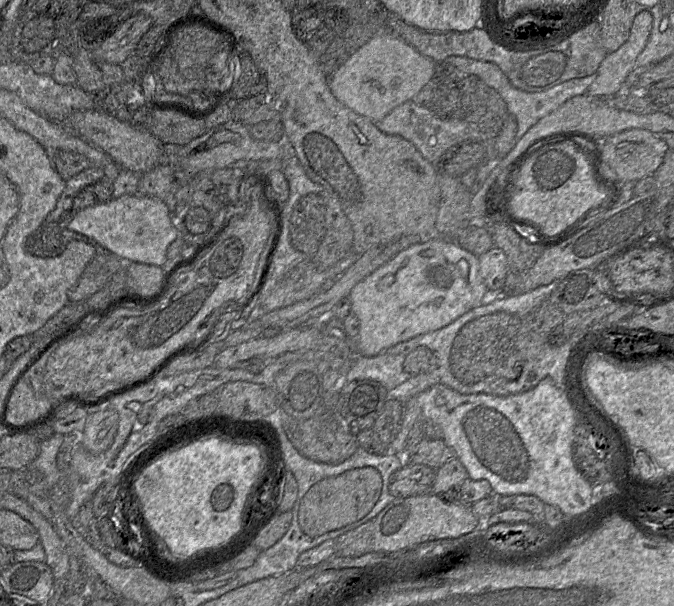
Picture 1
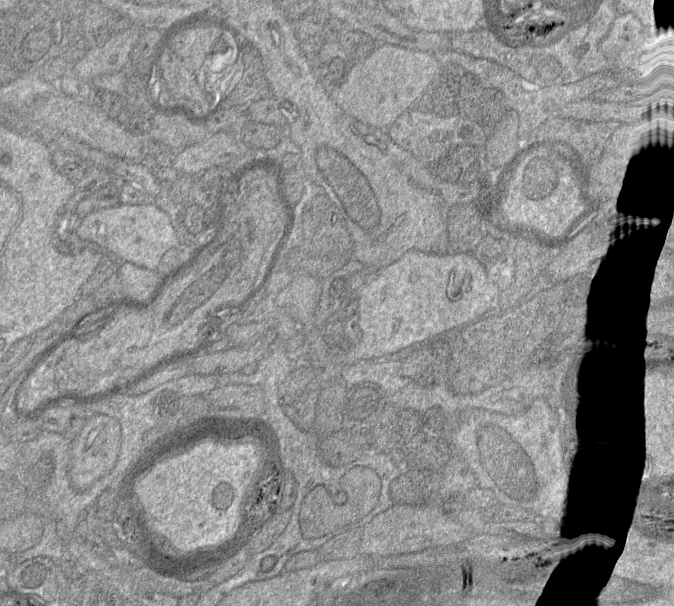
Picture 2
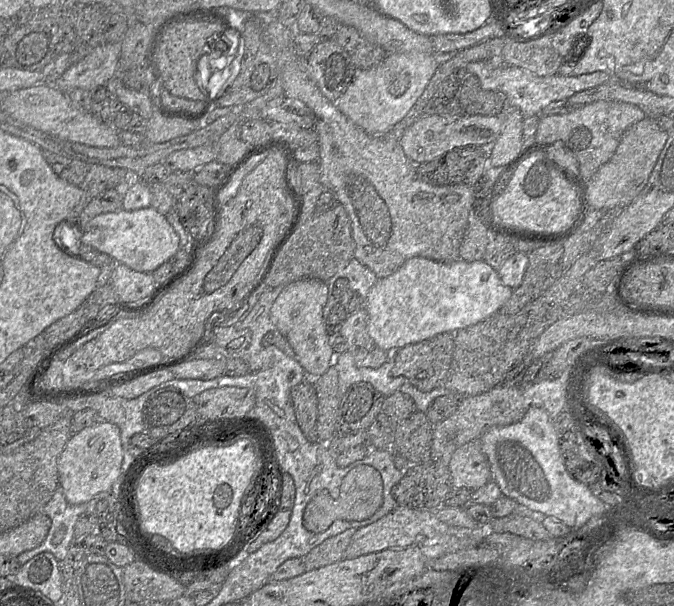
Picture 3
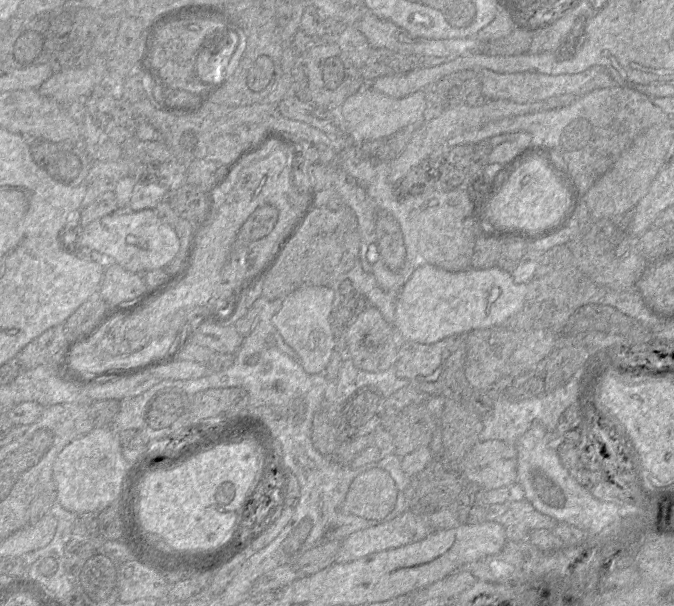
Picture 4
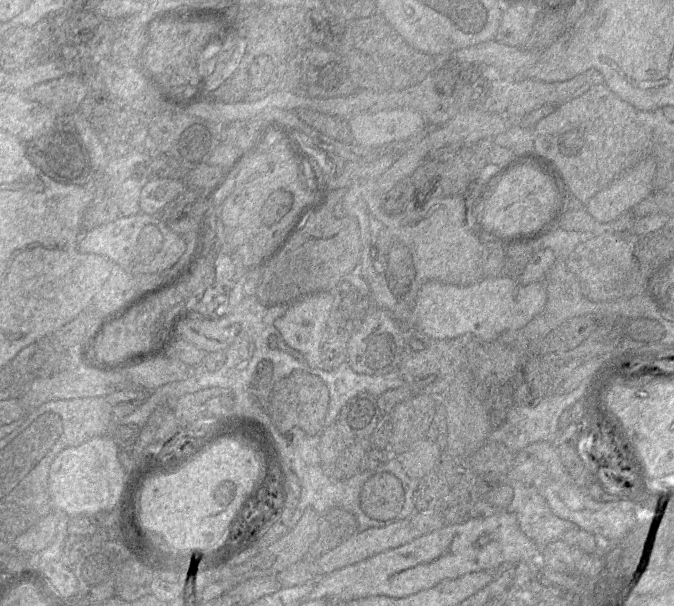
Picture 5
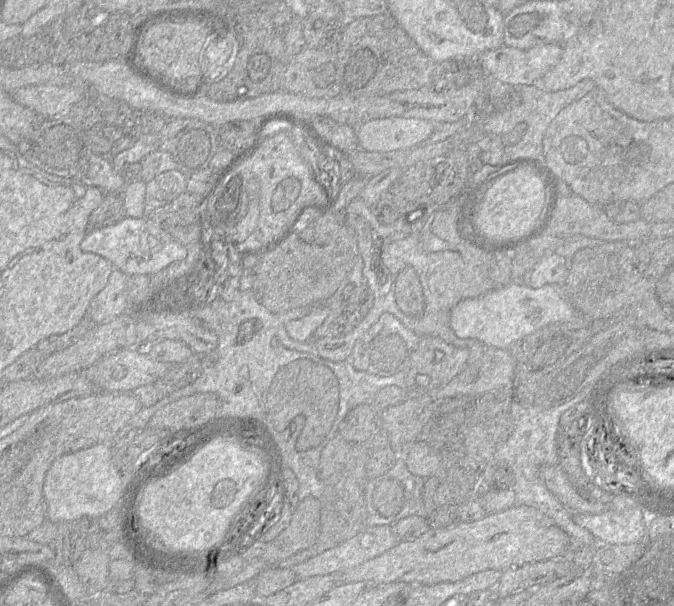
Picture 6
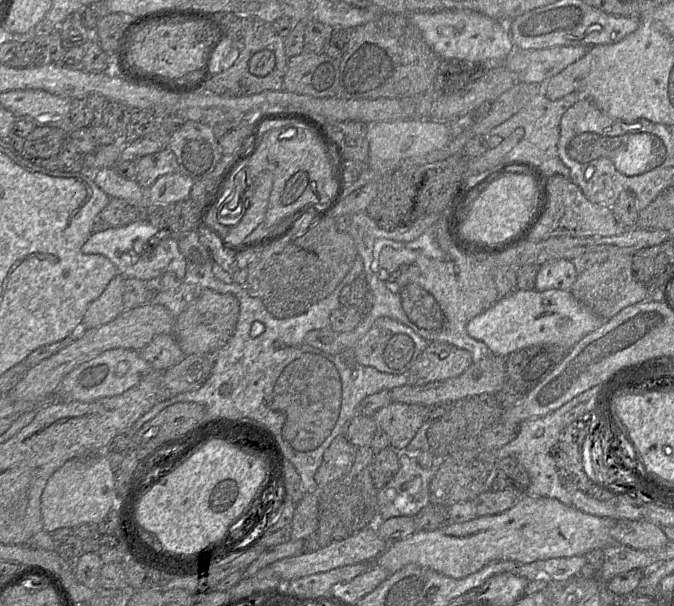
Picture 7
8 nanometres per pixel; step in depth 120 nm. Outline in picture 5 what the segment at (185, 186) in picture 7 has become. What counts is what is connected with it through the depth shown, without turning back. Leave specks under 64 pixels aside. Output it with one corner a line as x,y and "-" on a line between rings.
149,179
139,196
140,212
159,215
164,206
186,190
182,180

